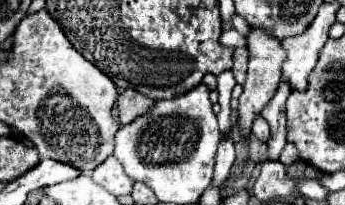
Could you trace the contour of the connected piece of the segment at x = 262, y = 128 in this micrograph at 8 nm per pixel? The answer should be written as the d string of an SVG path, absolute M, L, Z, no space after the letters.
M256 116L254 124L252 124L252 134L254 134L262 144L268 144L268 132L270 132L268 122L266 122L262 116Z

